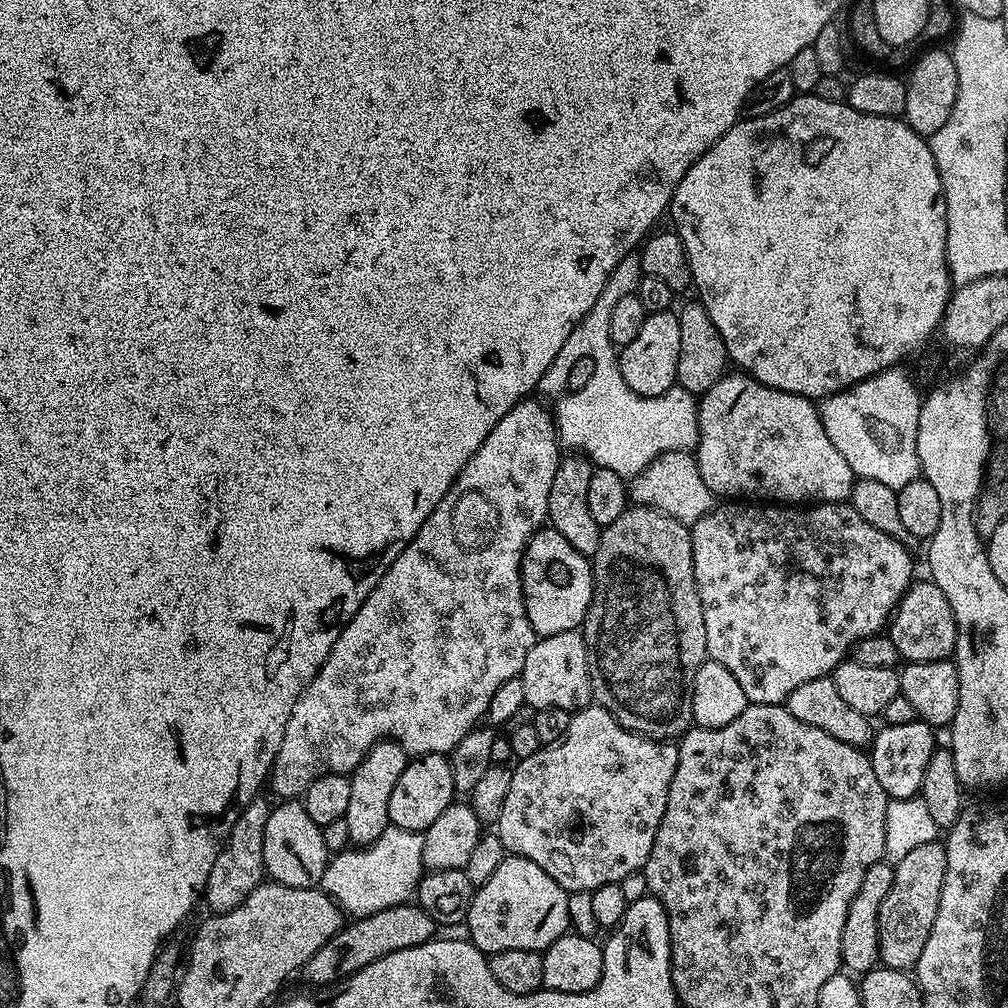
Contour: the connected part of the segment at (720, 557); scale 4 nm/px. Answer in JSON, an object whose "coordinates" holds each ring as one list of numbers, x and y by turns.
{"coordinates":[[724,502,721,504,724,504,721,508,720,505,713,507,712,511,706,513,702,518,698,518,698,522,691,525,690,528,692,533,692,553,694,554,694,582,698,586,698,598,702,602,702,622,706,622,707,659,726,666,726,670,730,670,730,674,734,674,734,679,738,681,738,686,742,686,742,690,749,702,754,704,784,704,788,696,794,694,794,690,798,690,798,686,802,686,802,682,814,682,814,678,831,676,840,664,845,663,846,657,851,653,852,647,862,638,870,638,885,631,892,613,896,611,896,605,900,602,900,597,908,591,910,585,913,583,912,556,907,552,909,549,904,544,894,538,890,538,888,534,882,534,882,530,874,530,874,526,870,526,870,522,866,522,866,518,862,518,862,514,858,514,858,510,854,510,851,503,848,502,838,504,816,502,811,506,761,506,756,502]]}

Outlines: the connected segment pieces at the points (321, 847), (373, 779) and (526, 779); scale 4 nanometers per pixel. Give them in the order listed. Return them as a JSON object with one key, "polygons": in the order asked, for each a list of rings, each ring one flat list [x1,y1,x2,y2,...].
{"polygons":[[[285,799,276,805,266,818,265,873,278,884,295,888,315,888,319,885,330,859,330,853,322,842,320,828,314,822,314,818,306,814,299,799]],[[381,738,362,758,362,762,350,774,350,803,344,815,344,821,352,844,363,846,382,838,382,830,390,827,390,793,402,770,406,770,409,755,396,741]],[[602,707,581,708,572,712,570,726,559,744,542,746,538,754,512,768,510,791,495,831,502,838,505,853,530,858,569,894,620,884,627,876,637,875,650,858,677,766,675,743,650,740,626,730]]]}

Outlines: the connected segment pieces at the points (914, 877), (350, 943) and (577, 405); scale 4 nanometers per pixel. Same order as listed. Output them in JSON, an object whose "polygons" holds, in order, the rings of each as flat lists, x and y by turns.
{"polygons":[[[939,839,915,846,910,854,894,865,894,886,878,910,879,963,886,968,903,972,915,969,926,938,930,938,930,926,938,914,938,902,942,898,942,882,946,878,946,850]],[[409,902,390,906,386,910,378,910,369,916,361,916,345,923,343,928,338,929,334,938,326,942,306,962,302,969,302,976,305,976,312,986,332,986,353,976,358,970,370,966,370,962,378,962,378,958,386,958,386,954,394,954,398,950,410,950,414,946,422,946,426,941,437,935,438,926,426,914,426,910,420,908,419,903]],[[630,254,622,258,622,262,618,262,618,266,610,274,606,286,602,286,598,302,590,306,590,314,586,314,586,318,582,318,582,322,578,322,578,326,573,330,574,338,567,339,562,345,564,356,568,356,568,360,570,356,586,354,586,362,592,366,592,373,581,388,576,386,571,389,572,398,566,398,566,402,558,400,554,406,556,431,561,445,573,453,587,456,595,467,612,470,623,478,634,478,665,452,688,452,695,449,696,442,700,438,698,400,693,393,687,392,682,387,673,386,670,391,660,396,640,396,634,390,630,390,622,378,618,349,610,338,610,313,620,299,635,293,636,287,640,285,641,275,639,255]]]}

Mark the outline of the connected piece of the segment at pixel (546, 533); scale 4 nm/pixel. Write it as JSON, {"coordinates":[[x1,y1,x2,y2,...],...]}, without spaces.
{"coordinates":[[551,526,539,528,524,547,524,560,520,564,520,581,524,591,526,614,530,618,530,626,537,637,553,636,563,632,575,632,584,623,584,615,592,601,592,566,589,557,578,554,562,534]]}

